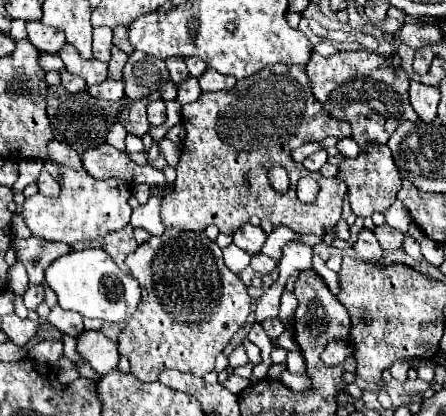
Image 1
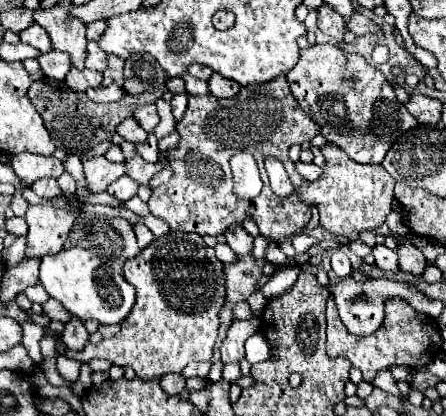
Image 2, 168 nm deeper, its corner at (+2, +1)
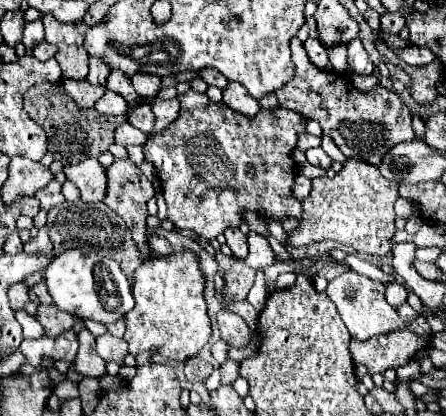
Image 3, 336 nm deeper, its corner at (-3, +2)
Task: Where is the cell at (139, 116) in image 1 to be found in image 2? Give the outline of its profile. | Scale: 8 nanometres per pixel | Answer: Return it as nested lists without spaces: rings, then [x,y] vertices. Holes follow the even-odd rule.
[[[134,117],[124,119],[124,121],[116,127],[116,133],[122,135],[122,137],[124,137],[126,141],[130,141],[130,143],[144,143],[144,139],[148,137],[148,133],[136,123]]]

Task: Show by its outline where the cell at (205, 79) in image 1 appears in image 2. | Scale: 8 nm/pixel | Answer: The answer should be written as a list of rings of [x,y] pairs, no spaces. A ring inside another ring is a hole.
[[[212,73],[210,81],[208,81],[208,89],[214,97],[232,97],[238,93],[240,85],[238,83],[232,83],[230,79],[224,79],[222,75],[216,75]]]

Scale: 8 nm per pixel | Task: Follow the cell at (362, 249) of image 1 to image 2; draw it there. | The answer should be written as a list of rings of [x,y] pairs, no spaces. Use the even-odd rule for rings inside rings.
[[[374,245],[374,257],[376,257],[376,265],[382,269],[382,271],[396,271],[398,269],[398,255],[388,249],[386,245]]]

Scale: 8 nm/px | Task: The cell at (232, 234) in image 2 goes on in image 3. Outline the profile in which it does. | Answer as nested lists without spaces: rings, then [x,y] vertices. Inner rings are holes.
[[[239,228],[225,230],[225,238],[227,238],[227,246],[231,248],[231,252],[233,252],[235,258],[247,258],[247,254],[249,254],[247,236]]]

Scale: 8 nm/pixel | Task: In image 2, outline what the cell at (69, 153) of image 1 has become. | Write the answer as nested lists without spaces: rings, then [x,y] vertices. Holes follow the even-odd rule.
[[[18,153],[18,155],[12,155],[8,161],[14,173],[24,181],[24,185],[32,185],[36,179],[42,179],[42,177],[58,179],[64,173],[64,163],[54,155],[44,157],[34,153]]]

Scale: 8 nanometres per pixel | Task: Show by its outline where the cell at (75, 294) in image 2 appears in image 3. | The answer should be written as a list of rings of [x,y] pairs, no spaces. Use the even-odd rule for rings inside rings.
[[[77,248],[55,256],[45,268],[45,284],[55,300],[55,306],[81,320],[113,324],[133,308],[133,294],[127,276],[121,272],[117,262],[95,252],[83,252]]]

